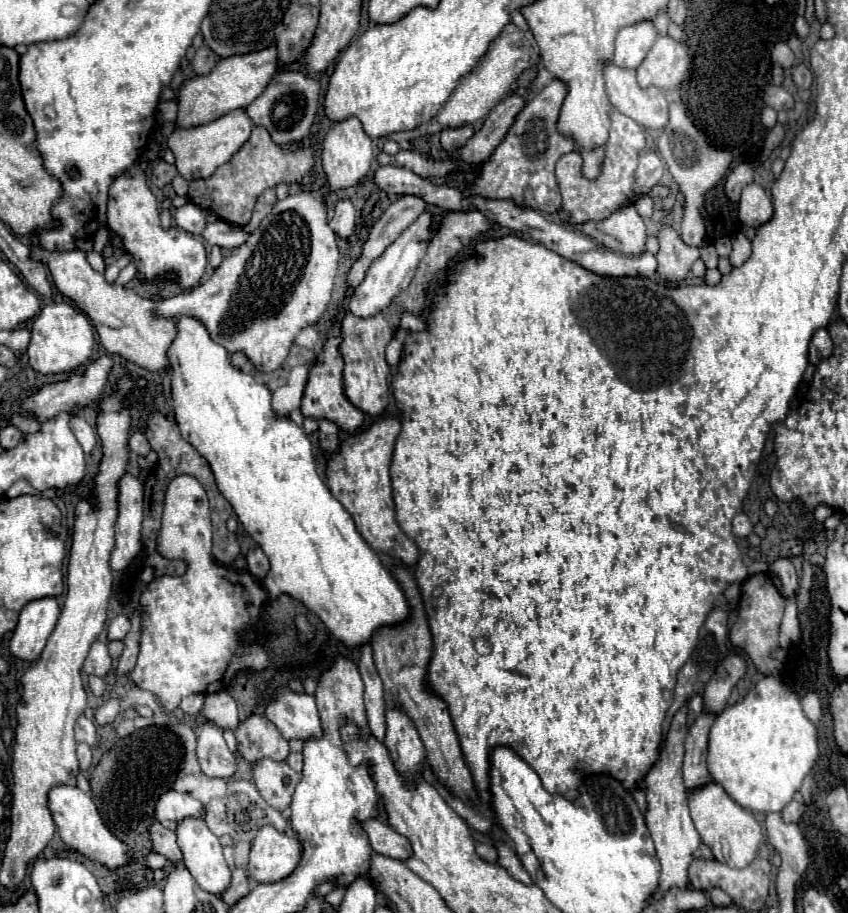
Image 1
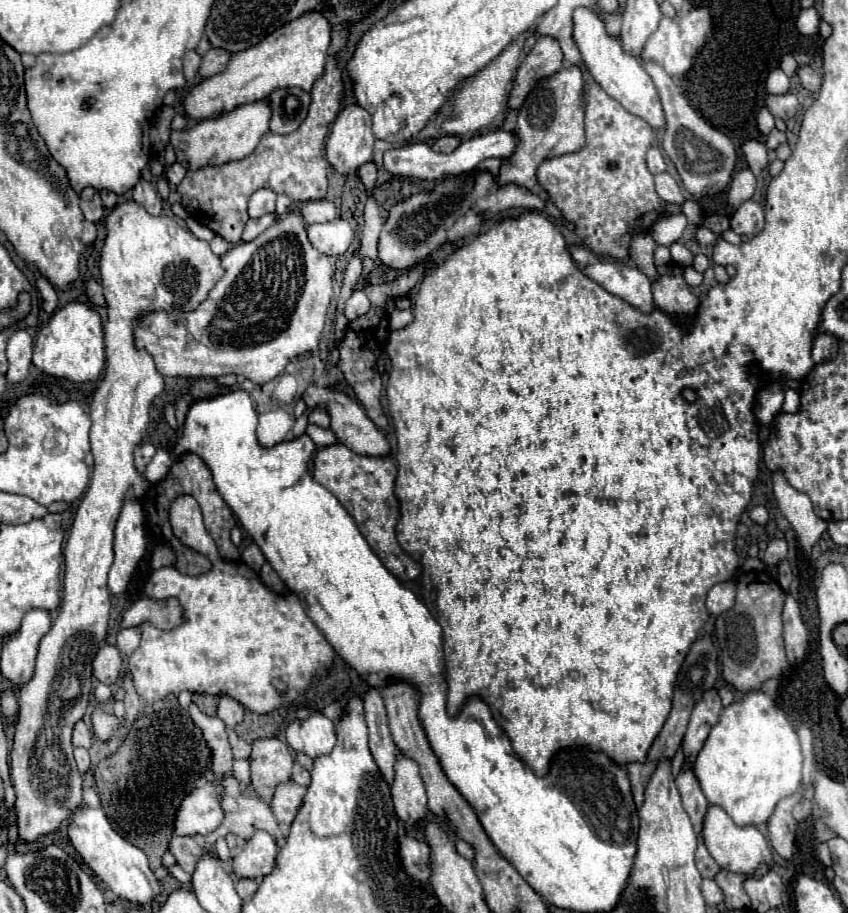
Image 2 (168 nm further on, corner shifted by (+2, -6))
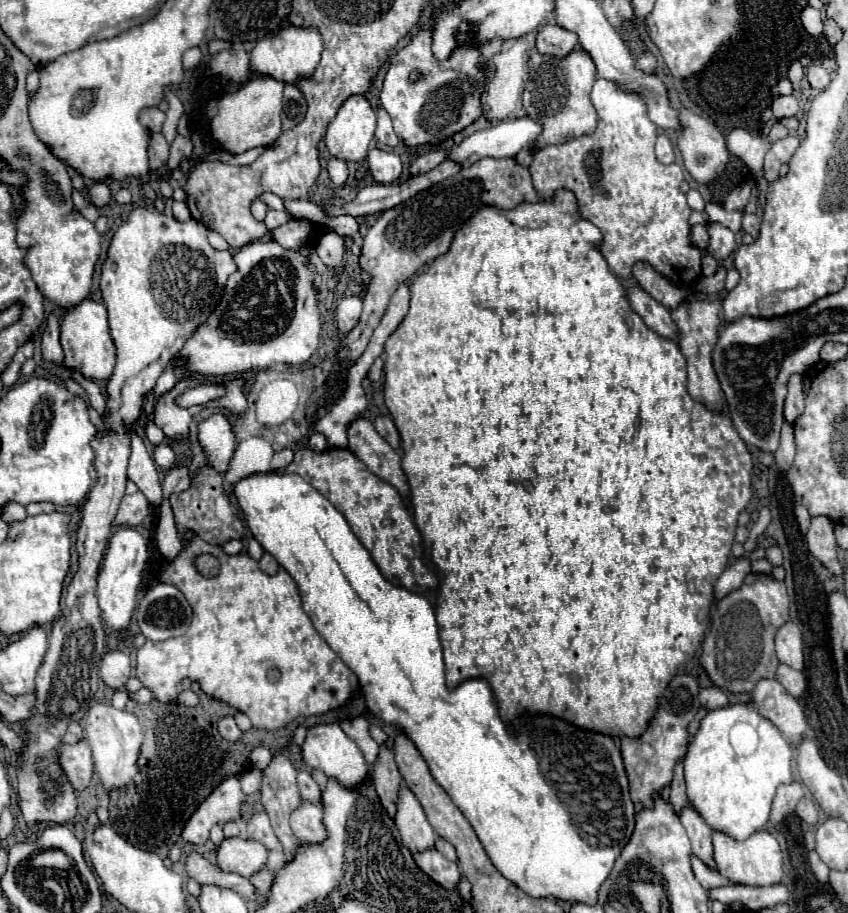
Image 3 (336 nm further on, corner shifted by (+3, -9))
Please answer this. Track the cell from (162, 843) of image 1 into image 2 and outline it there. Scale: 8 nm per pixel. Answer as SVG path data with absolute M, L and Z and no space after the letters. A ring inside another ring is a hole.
M173 835L171 843L169 843L169 851L177 859L177 865L181 865L183 871L187 871L187 873L193 873L195 863L197 863L199 855L203 853L201 845L193 837L179 837L179 835Z

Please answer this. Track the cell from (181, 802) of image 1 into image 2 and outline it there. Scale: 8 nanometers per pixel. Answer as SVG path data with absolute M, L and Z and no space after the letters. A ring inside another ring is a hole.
M211 783L197 785L177 809L175 835L207 835L215 831L223 819L223 809L219 805L221 787Z

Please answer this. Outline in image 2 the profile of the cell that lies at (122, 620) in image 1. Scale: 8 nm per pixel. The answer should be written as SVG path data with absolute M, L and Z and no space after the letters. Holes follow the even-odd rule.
M139 599L125 611L121 619L121 629L137 627L145 621L151 621L159 629L173 629L179 623L183 623L183 609L177 599L169 601Z

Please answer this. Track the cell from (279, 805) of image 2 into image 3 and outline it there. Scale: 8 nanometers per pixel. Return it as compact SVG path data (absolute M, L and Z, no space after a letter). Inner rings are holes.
M302 802L298 810L292 814L292 830L294 834L304 840L306 844L320 844L324 838L328 838L328 832L322 822L322 806L316 806L312 802Z

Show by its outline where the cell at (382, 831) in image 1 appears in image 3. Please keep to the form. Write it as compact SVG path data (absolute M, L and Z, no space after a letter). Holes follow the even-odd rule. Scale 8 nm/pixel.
M426 850L426 852L418 852L414 854L416 864L420 866L420 870L424 870L424 874L428 874L432 880L436 880L438 884L442 884L448 890L456 890L462 874L458 870L456 862L448 862L438 850Z

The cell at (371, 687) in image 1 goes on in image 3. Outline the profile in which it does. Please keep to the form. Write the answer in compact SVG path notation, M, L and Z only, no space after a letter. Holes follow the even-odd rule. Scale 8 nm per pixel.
M388 746L380 748L378 762L372 766L372 782L376 786L376 792L378 792L378 798L384 806L384 810L388 810L388 814L392 814L392 818L394 818L402 776L394 762L394 754Z

